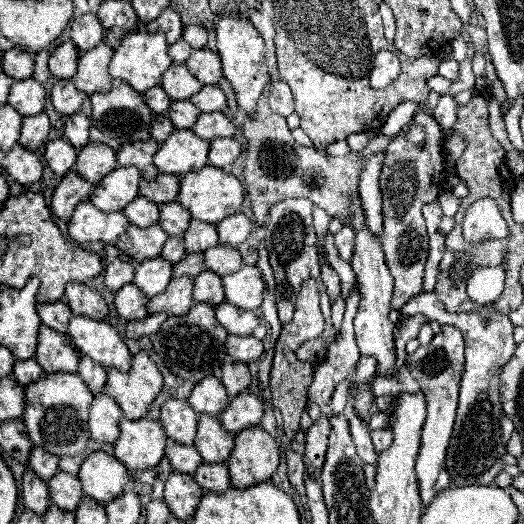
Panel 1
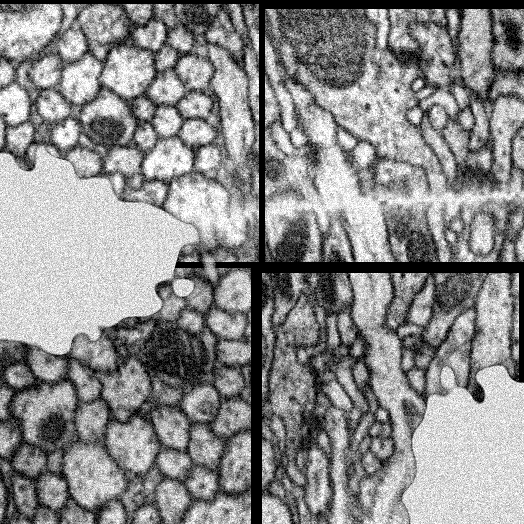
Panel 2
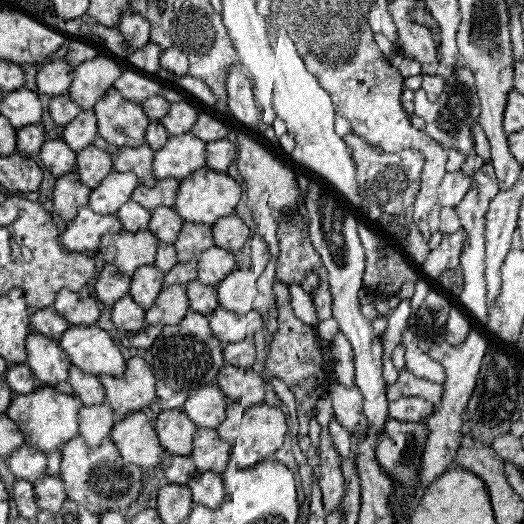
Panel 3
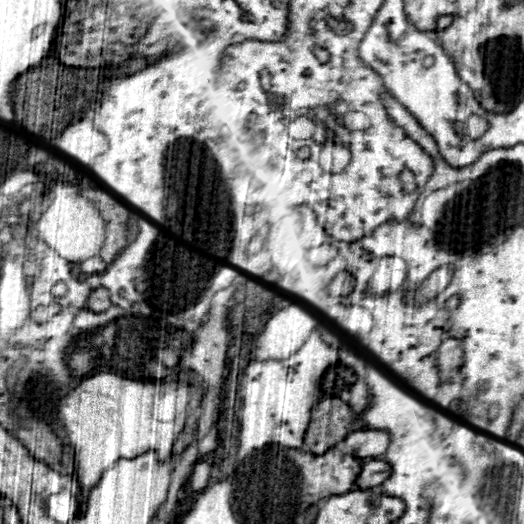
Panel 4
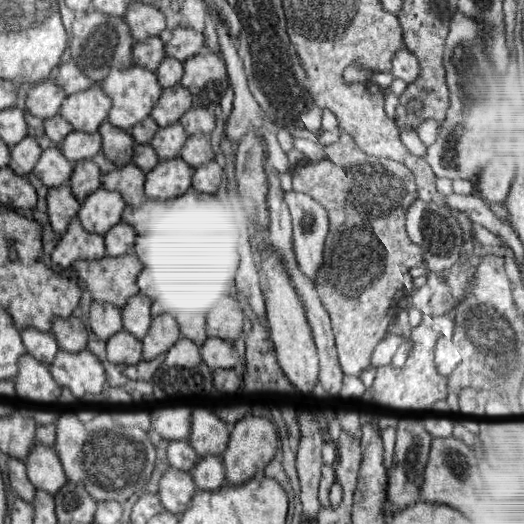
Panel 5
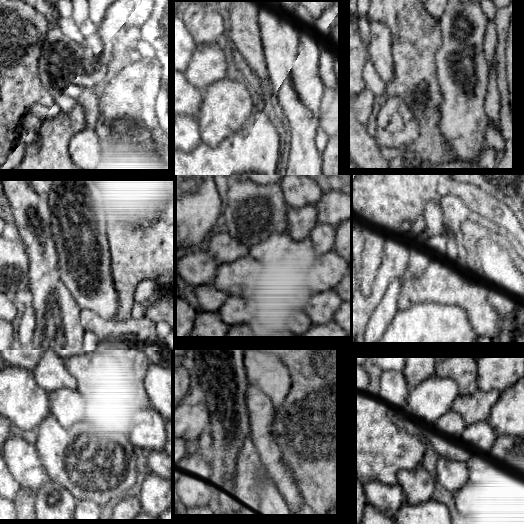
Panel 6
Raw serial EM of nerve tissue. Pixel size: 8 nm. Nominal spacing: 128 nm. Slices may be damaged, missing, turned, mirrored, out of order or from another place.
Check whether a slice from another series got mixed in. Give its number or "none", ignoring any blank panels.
4

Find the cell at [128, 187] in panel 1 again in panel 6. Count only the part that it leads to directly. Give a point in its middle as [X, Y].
[436, 396]

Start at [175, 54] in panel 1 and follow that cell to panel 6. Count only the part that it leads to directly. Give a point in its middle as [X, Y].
[323, 236]

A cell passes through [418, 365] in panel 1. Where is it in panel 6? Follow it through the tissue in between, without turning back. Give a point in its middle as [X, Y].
[85, 148]

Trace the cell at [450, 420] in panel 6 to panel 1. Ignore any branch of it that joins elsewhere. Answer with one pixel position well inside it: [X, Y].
[144, 214]

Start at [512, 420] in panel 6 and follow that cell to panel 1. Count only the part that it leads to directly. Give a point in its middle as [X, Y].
[211, 194]

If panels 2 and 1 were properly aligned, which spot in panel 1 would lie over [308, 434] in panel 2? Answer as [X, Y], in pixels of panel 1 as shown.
[307, 425]

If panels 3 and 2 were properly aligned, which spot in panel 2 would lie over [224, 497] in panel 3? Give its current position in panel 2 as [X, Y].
[216, 494]

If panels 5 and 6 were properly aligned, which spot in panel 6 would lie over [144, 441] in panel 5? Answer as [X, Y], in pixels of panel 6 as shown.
[129, 447]

